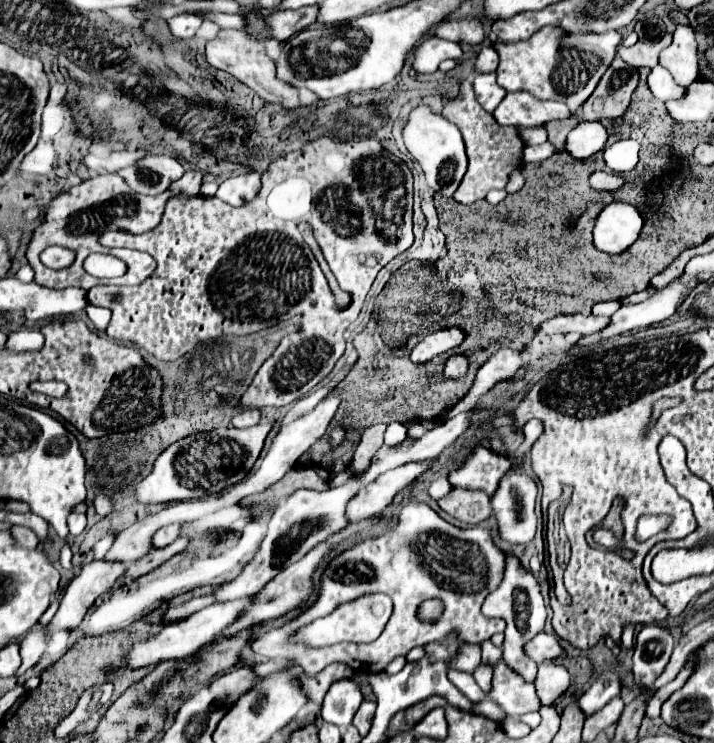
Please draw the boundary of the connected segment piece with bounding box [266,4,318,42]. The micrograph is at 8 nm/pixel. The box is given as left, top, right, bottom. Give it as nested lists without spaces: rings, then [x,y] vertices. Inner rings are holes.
[[[318,4],[304,6],[302,10],[282,10],[270,14],[266,20],[270,26],[270,36],[276,40],[288,40],[296,32],[302,32],[310,24],[314,24],[314,18],[318,18]]]

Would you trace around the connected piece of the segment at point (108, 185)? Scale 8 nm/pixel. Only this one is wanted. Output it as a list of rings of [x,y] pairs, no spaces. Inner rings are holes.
[[[186,172],[180,180],[176,180],[166,192],[158,194],[158,196],[144,196],[144,194],[134,194],[134,190],[130,190],[130,186],[126,186],[124,178],[120,178],[118,174],[102,174],[102,176],[92,176],[90,180],[70,188],[68,192],[58,194],[50,206],[46,208],[44,220],[42,224],[34,230],[28,250],[26,250],[26,258],[32,266],[32,270],[36,272],[34,282],[46,288],[68,288],[68,286],[78,286],[78,284],[86,284],[88,280],[92,282],[94,276],[86,274],[86,270],[82,268],[82,262],[88,254],[92,252],[104,252],[104,254],[112,254],[120,260],[126,262],[128,272],[122,278],[148,278],[156,266],[154,258],[150,258],[150,254],[146,252],[134,252],[134,250],[112,250],[112,248],[104,248],[98,238],[104,230],[124,230],[124,232],[148,232],[154,226],[158,226],[160,218],[162,218],[162,210],[166,206],[166,202],[174,196],[174,194],[188,194],[194,196],[200,192],[200,184],[202,184],[202,174],[200,172]],[[48,246],[64,246],[68,250],[76,252],[76,260],[62,268],[62,270],[52,270],[48,266],[44,266],[40,262],[40,252]]]

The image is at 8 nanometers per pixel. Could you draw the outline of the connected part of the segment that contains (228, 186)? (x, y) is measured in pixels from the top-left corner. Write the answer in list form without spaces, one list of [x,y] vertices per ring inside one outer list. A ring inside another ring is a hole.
[[[248,172],[242,176],[232,176],[224,180],[216,192],[216,196],[232,206],[240,206],[256,196],[260,190],[260,172]]]

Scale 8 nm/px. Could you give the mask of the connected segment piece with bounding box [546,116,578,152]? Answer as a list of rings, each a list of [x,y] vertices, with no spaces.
[[[574,116],[566,118],[566,120],[554,120],[554,122],[548,122],[546,124],[546,130],[548,130],[548,142],[554,144],[556,152],[562,152],[562,148],[566,146],[566,136],[568,132],[578,124],[578,122],[572,122]]]

